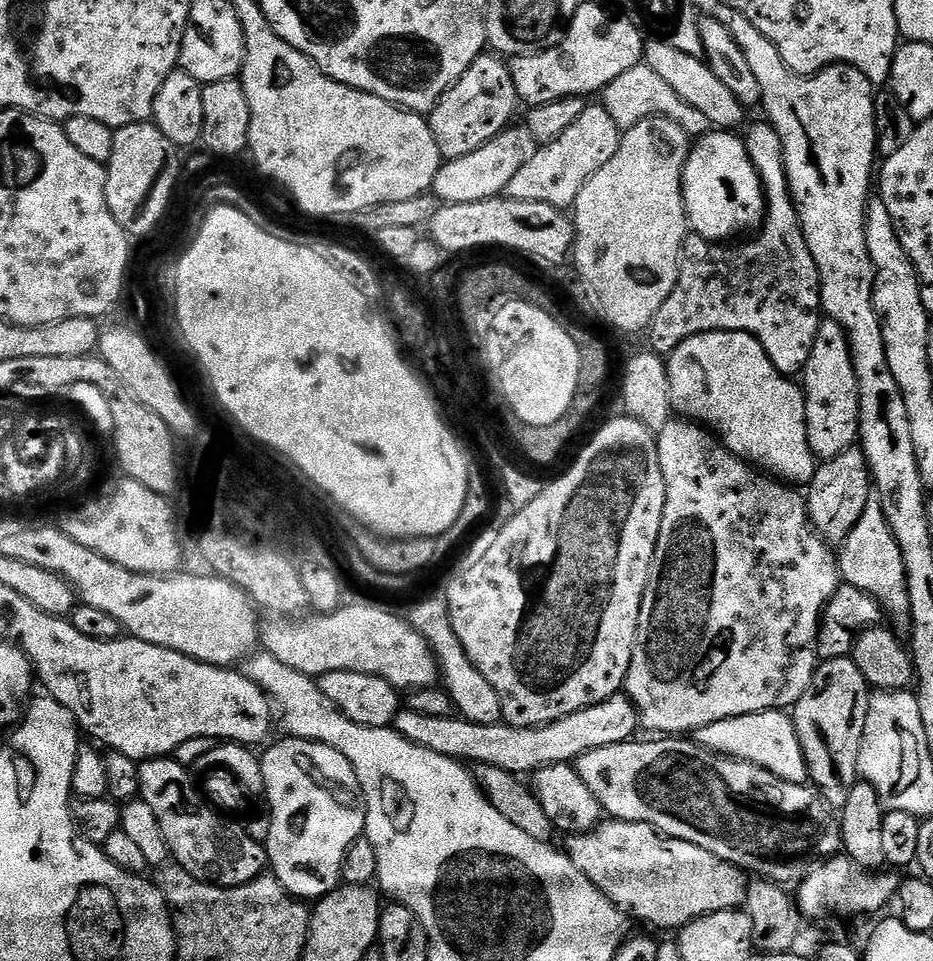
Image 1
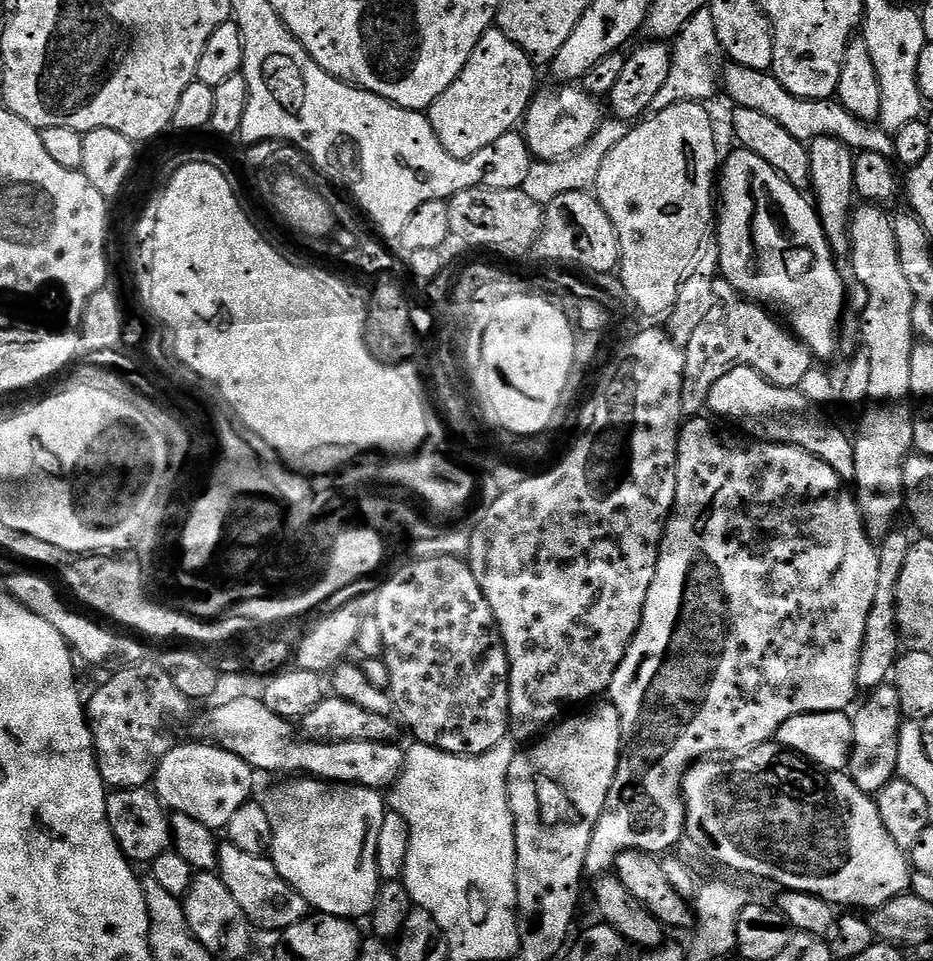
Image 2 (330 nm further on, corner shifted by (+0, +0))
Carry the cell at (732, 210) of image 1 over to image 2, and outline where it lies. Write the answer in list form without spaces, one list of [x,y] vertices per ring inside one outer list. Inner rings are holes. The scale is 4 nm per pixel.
[[[742,147],[735,151],[729,154],[725,164],[723,161],[718,176],[718,200],[724,205],[721,208],[719,205],[714,235],[720,247],[723,283],[725,280],[733,293],[753,302],[763,302],[768,306],[777,304],[784,308],[783,319],[790,325],[791,331],[804,341],[817,361],[828,360],[836,352],[836,331],[840,328],[840,315],[844,308],[846,312],[846,287],[836,269],[837,257],[820,225],[820,213],[813,201],[776,172],[770,162]]]

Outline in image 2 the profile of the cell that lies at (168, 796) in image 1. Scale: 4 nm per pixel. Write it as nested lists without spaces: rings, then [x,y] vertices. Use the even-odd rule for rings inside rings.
[[[227,842],[221,843],[218,875],[226,890],[230,890],[234,898],[238,898],[238,906],[242,906],[249,920],[257,925],[269,924],[272,928],[283,930],[294,926],[309,915],[310,905],[306,898],[302,898],[302,894],[291,888],[288,880],[282,878],[282,874],[278,874],[267,855],[246,854],[246,850],[238,850],[238,846]]]

